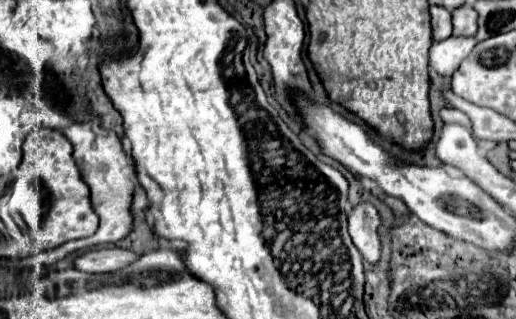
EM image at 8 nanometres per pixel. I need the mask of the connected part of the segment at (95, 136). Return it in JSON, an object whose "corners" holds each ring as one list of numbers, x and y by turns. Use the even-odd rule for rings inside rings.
{"corners":[[48,110,44,116,44,126,54,128,62,134,68,136,70,144,74,144,74,160,76,166,82,174,82,180,86,182,86,186,90,188,90,200,94,204,94,212,100,218,98,230,88,236,88,238,80,238,80,240,72,240,66,242,58,248,40,252,32,258,32,262,36,266,48,266,56,262,56,256,68,256,80,248,88,248,92,244,110,244,110,242,118,242,122,240,130,230,132,230,132,216,130,216,130,206,132,206,132,196,134,196,134,180,132,180,132,164,126,156,126,152,122,150,122,144,118,140,118,136,113,130,105,130,100,126,100,120,94,118,94,122,84,122,84,124,72,124,64,114,60,114,58,110],[98,148,100,148,100,158,98,158]]}

